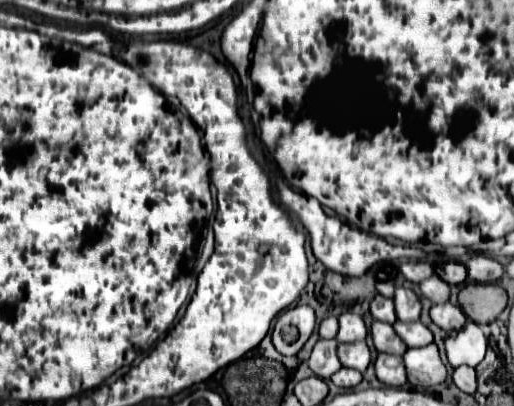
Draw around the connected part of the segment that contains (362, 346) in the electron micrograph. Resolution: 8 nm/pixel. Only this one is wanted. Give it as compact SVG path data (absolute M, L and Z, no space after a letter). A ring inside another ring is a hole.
M361 340L361 342L351 342L351 344L339 344L337 346L337 354L339 360L345 368L355 368L359 372L365 372L369 366L369 346Z

